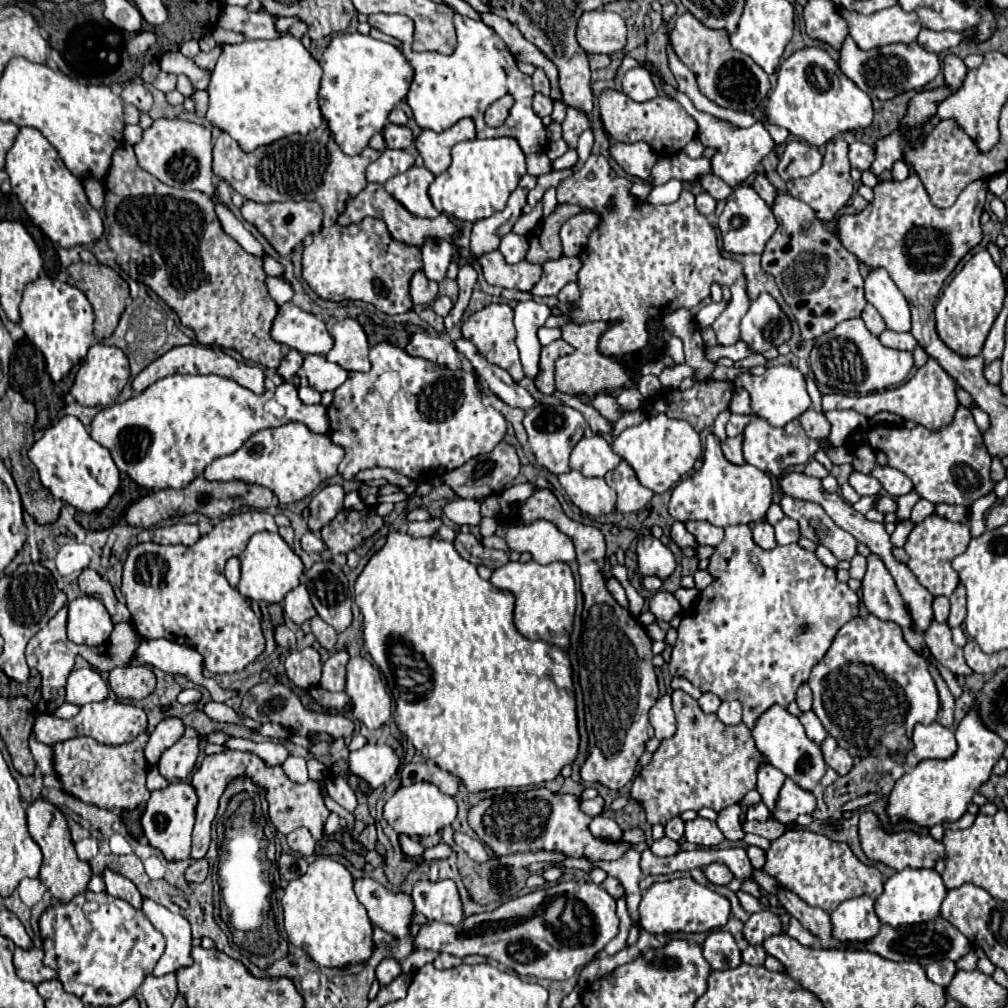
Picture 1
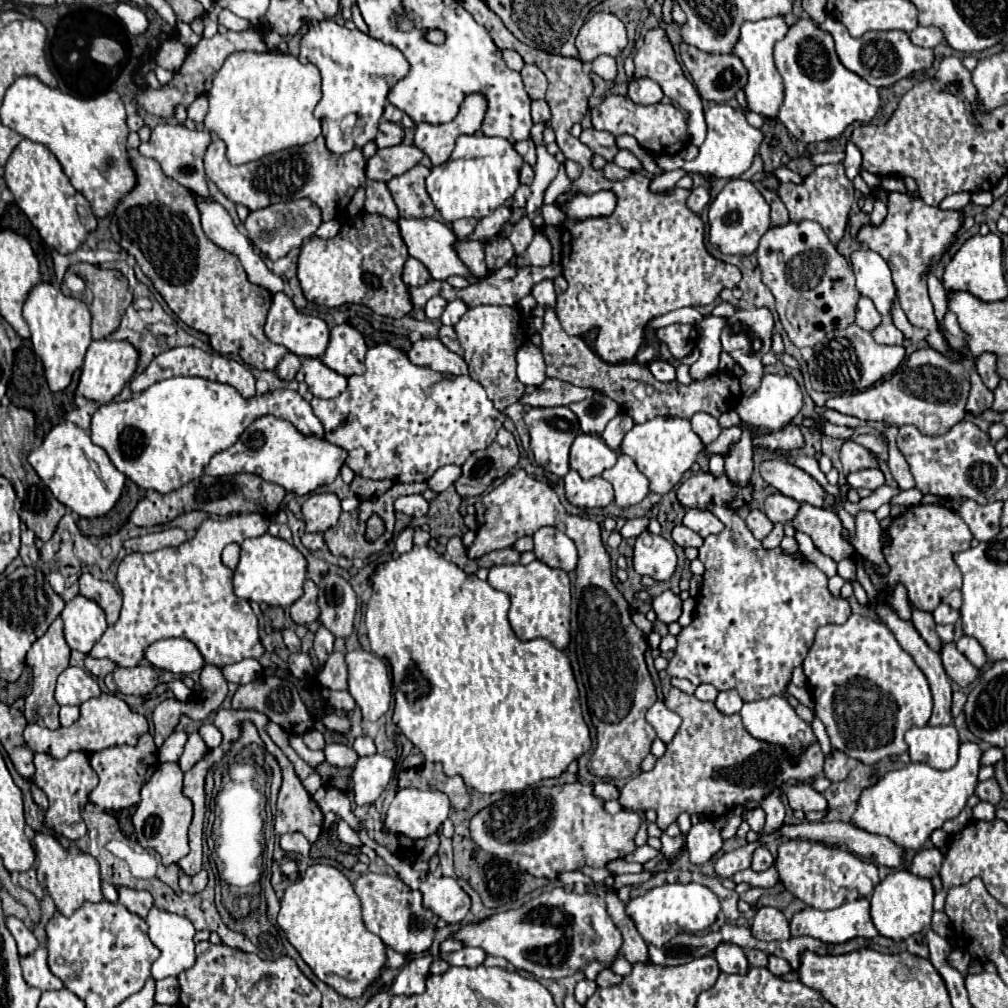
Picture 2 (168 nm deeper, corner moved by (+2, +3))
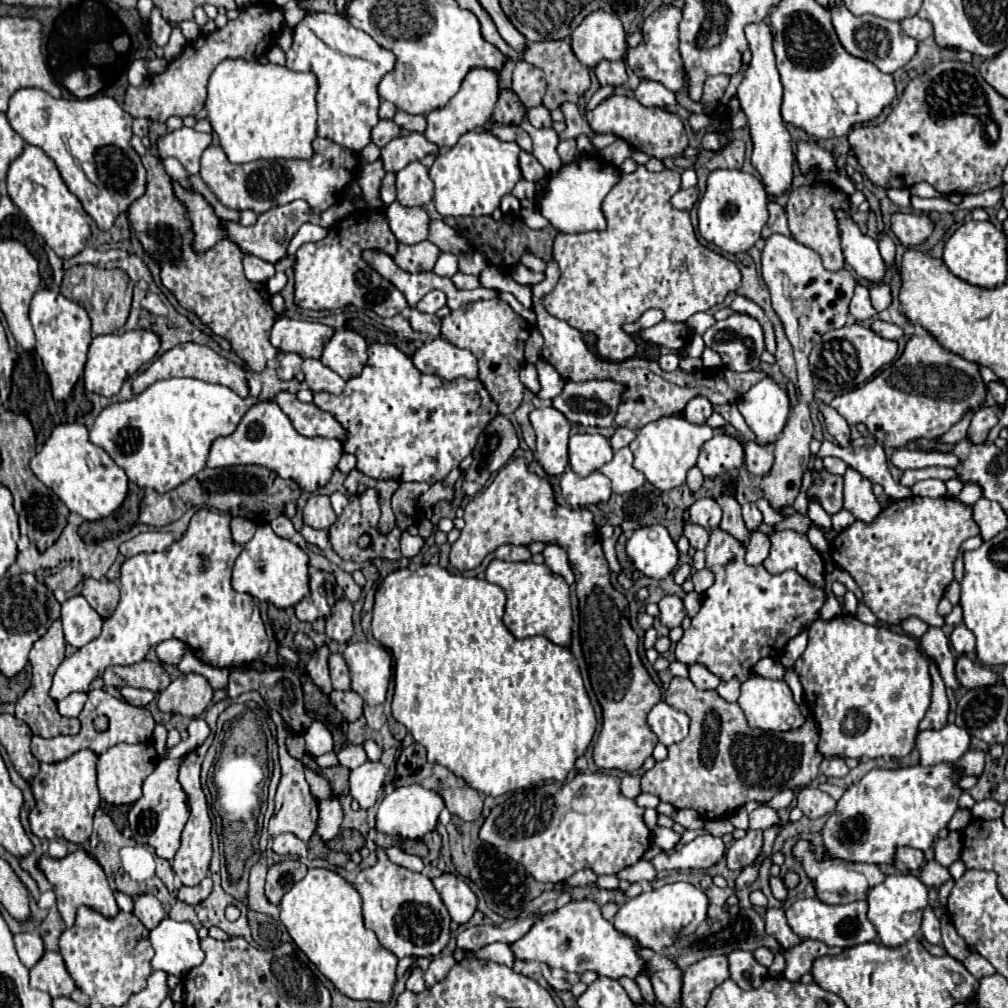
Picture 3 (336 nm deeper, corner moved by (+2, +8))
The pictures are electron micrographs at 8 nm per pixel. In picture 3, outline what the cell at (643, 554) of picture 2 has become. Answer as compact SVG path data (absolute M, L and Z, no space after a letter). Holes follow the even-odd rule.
M650 525L634 531L626 543L626 551L632 565L652 579L664 579L678 563L676 543L662 525Z

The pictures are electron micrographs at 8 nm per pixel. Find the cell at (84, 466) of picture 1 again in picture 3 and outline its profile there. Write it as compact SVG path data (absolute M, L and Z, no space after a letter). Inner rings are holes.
M78 423L56 425L50 439L32 457L30 467L34 475L48 485L70 511L88 521L98 521L114 513L128 491L128 477L124 469L118 467L102 447L92 445L88 439L88 429Z

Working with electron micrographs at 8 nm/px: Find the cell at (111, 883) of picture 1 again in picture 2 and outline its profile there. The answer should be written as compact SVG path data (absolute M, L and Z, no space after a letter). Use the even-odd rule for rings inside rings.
M118 888L118 894L120 894L120 904L124 904L132 914L138 914L140 918L146 918L148 910L154 906L154 900L146 890Z

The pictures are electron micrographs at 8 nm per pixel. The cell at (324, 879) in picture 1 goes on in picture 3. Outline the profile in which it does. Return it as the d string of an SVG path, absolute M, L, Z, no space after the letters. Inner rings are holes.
M308 869L306 877L282 897L280 921L288 929L298 949L350 999L370 999L386 1003L396 983L398 957L384 949L376 933L364 927L362 899L352 883L330 869Z

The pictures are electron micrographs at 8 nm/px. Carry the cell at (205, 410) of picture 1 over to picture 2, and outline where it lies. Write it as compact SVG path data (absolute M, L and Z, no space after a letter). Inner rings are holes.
M176 376L152 384L130 400L100 406L92 416L90 438L96 446L106 450L112 464L136 486L168 494L200 478L210 458L230 448L240 434L264 414L292 422L304 436L324 436L322 422L296 390L282 388L246 400L230 384Z

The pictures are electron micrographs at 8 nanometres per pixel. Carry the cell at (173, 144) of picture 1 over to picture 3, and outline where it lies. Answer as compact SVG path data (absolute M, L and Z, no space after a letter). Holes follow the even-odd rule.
M180 127L176 131L160 135L156 147L162 159L176 157L190 175L196 175L200 171L200 155L210 143L212 143L212 135L198 133L188 127Z

